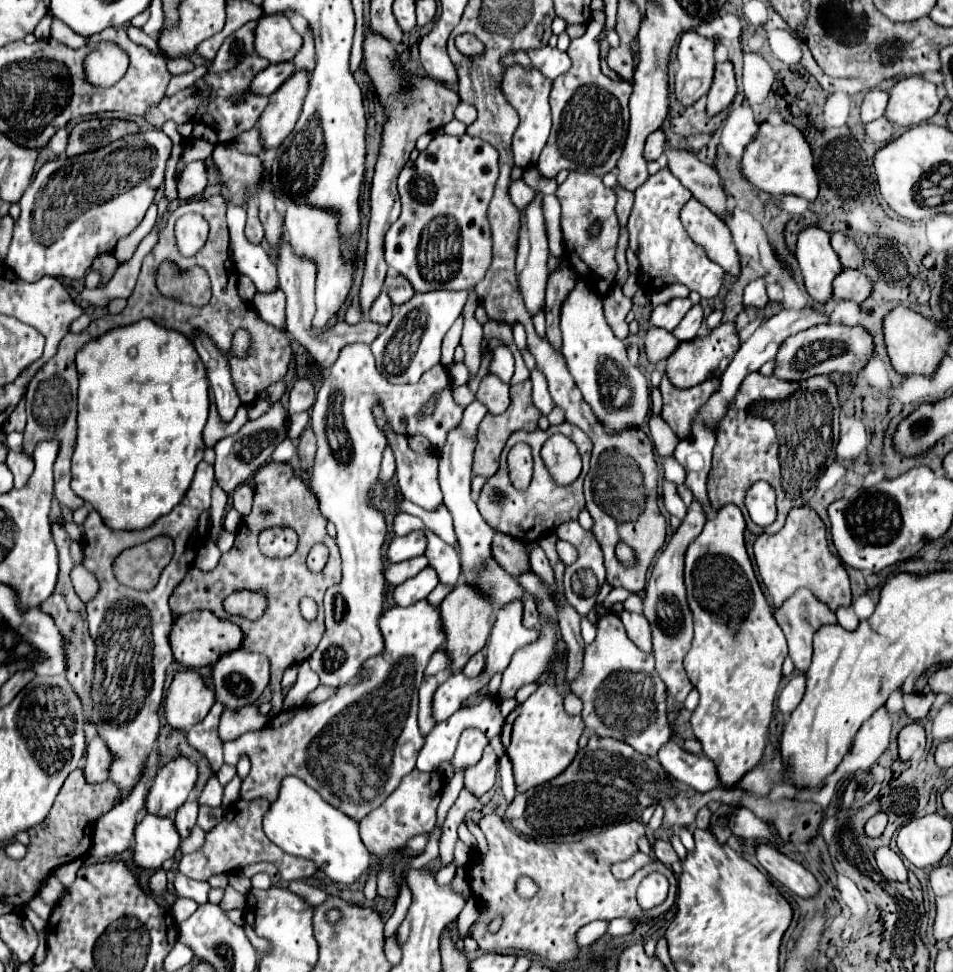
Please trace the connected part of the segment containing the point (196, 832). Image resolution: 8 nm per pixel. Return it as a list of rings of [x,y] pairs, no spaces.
[[[193,827],[191,833],[187,837],[181,839],[181,853],[187,855],[187,853],[193,853],[193,851],[199,851],[205,843],[205,831],[201,827]]]

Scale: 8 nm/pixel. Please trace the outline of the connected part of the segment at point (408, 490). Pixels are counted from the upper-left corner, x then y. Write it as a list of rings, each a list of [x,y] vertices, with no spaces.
[[[375,407],[375,415],[379,425],[387,431],[389,445],[397,459],[397,483],[401,495],[423,509],[439,509],[443,505],[443,493],[437,481],[437,457],[431,453],[411,453],[407,449],[407,437],[395,435],[385,427],[379,407]]]

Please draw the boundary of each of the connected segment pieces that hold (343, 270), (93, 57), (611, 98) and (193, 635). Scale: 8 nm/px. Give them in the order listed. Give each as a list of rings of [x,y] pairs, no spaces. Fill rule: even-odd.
[[[291,203],[285,215],[285,233],[289,241],[293,243],[297,253],[309,255],[317,261],[319,273],[317,273],[317,289],[315,289],[315,317],[313,317],[313,329],[323,329],[331,317],[339,311],[339,307],[345,303],[347,293],[353,285],[353,267],[343,265],[343,259],[339,257],[339,237],[335,233],[335,217],[331,213],[311,209],[309,205],[295,205]]]
[[[111,43],[99,45],[85,59],[87,79],[95,85],[103,85],[103,87],[113,85],[113,81],[119,81],[125,71],[127,71],[127,55]]]
[[[593,11],[587,25],[587,33],[579,39],[571,39],[567,55],[573,65],[567,73],[553,81],[549,95],[553,127],[547,145],[537,161],[537,171],[545,179],[555,179],[561,169],[579,169],[581,173],[593,173],[603,177],[615,169],[627,139],[629,121],[629,95],[631,85],[627,81],[615,81],[601,71],[599,65],[599,33],[605,25],[605,13]]]
[[[205,609],[201,611],[191,611],[185,615],[179,615],[175,619],[173,631],[171,631],[171,649],[175,661],[179,661],[183,667],[199,669],[199,667],[211,667],[219,661],[223,653],[231,653],[243,645],[243,631],[231,623],[217,619],[213,613],[207,613]]]

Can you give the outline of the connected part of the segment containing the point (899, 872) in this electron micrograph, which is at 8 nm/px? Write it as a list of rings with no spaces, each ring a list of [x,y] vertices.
[[[879,847],[875,851],[875,861],[879,871],[889,879],[889,881],[905,881],[907,879],[907,869],[901,861],[901,857],[891,851],[889,847]]]

